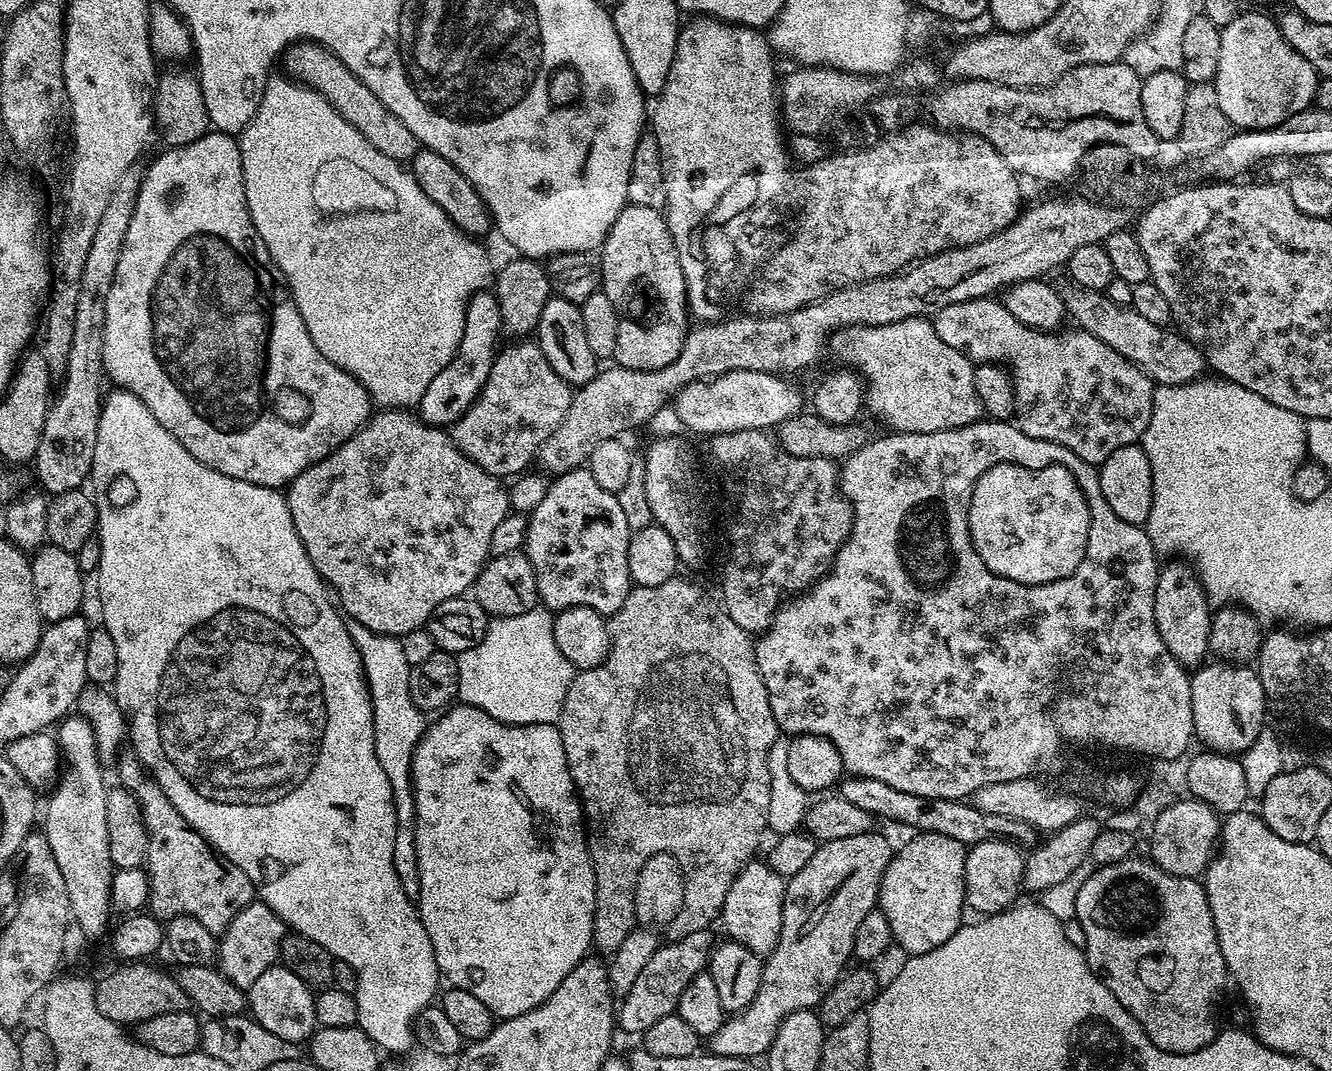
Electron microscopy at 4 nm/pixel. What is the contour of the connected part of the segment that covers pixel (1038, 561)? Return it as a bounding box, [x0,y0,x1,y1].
[968,464,1091,585]

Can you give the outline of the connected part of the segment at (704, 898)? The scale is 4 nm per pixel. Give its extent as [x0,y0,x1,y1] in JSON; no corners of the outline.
[558,578,778,954]

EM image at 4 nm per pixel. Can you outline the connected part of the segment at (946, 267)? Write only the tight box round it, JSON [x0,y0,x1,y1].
[538,196,1129,477]

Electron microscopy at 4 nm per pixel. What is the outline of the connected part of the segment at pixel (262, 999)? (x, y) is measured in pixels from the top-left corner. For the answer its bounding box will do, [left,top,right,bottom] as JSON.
[246,966,318,1045]

